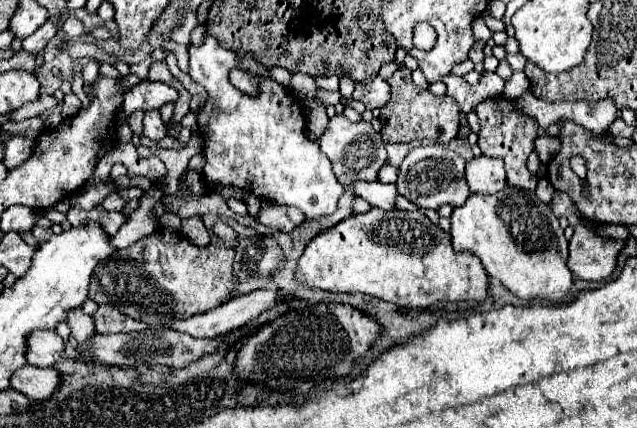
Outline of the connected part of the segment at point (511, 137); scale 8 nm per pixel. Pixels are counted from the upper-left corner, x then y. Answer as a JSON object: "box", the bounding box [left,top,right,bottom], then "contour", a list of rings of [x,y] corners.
{"box":[475,96,539,190],"contour":[[[497,96],[497,98],[489,98],[489,100],[481,102],[475,112],[477,112],[479,124],[481,124],[481,132],[479,132],[481,152],[485,156],[503,158],[505,172],[507,172],[507,184],[509,186],[525,188],[525,190],[535,190],[539,178],[535,178],[535,174],[531,174],[527,170],[527,166],[525,166],[527,156],[533,152],[533,140],[537,138],[535,120],[531,120],[525,114],[517,112],[513,102],[507,100],[505,96]]]}

